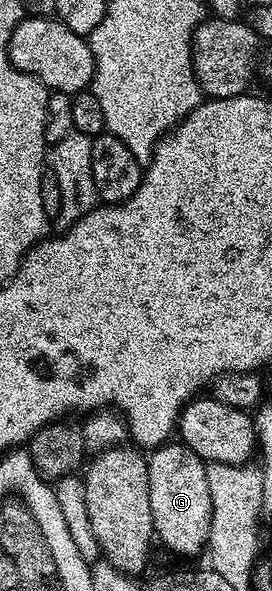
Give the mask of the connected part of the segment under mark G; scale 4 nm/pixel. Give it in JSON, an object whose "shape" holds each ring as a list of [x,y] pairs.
{"shape":[[[181,444],[157,447],[148,458],[148,504],[152,504],[157,541],[162,541],[172,553],[183,554],[186,558],[207,549],[212,526],[212,495],[208,492],[206,468],[207,463],[196,456],[196,452]]]}

